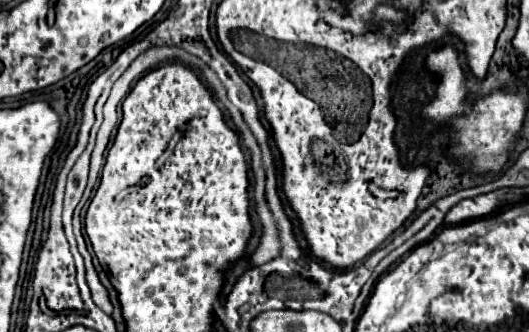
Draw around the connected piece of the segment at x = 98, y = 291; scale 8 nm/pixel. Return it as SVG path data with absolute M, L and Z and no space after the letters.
M87 247L79 249L79 253L83 255L85 259L85 267L87 267L87 283L89 283L89 289L91 289L91 295L93 295L93 301L105 311L105 313L113 313L113 305L111 305L111 299L109 299L109 291L103 287L103 283L99 281L99 275L91 263L91 255L87 251Z

